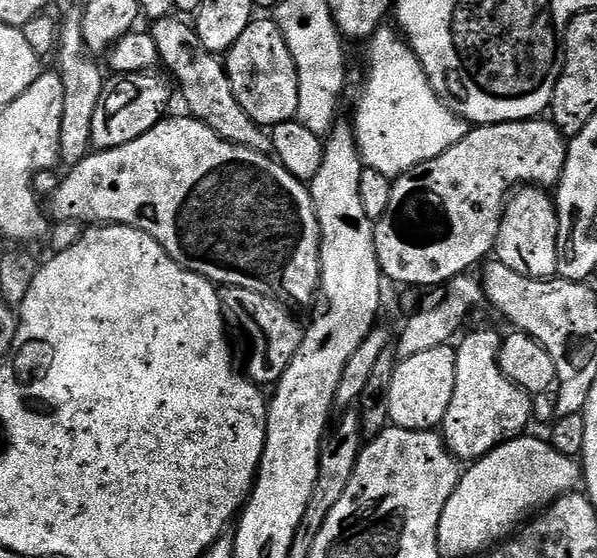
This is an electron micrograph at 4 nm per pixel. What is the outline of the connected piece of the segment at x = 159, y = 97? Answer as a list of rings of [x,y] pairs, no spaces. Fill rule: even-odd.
[[[155,72],[116,74],[108,77],[104,81],[101,98],[97,101],[97,108],[93,113],[92,147],[95,150],[121,148],[121,144],[129,144],[129,140],[145,136],[149,128],[162,122],[168,113],[167,105],[171,102],[171,94],[173,98],[172,83],[168,79],[167,82],[163,78],[158,78]]]

